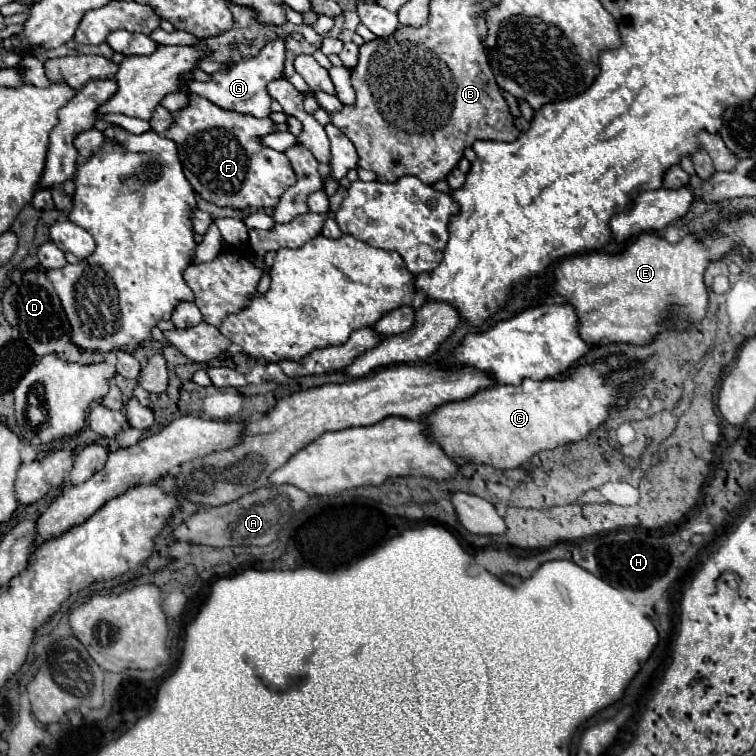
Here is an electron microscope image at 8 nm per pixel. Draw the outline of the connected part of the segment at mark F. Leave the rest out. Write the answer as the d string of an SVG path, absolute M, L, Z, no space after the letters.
M190 94L190 106L174 112L174 124L164 134L176 142L184 176L206 202L236 210L248 206L270 210L296 182L284 152L260 146L260 136L270 132L274 132L270 118L222 110L206 98Z

